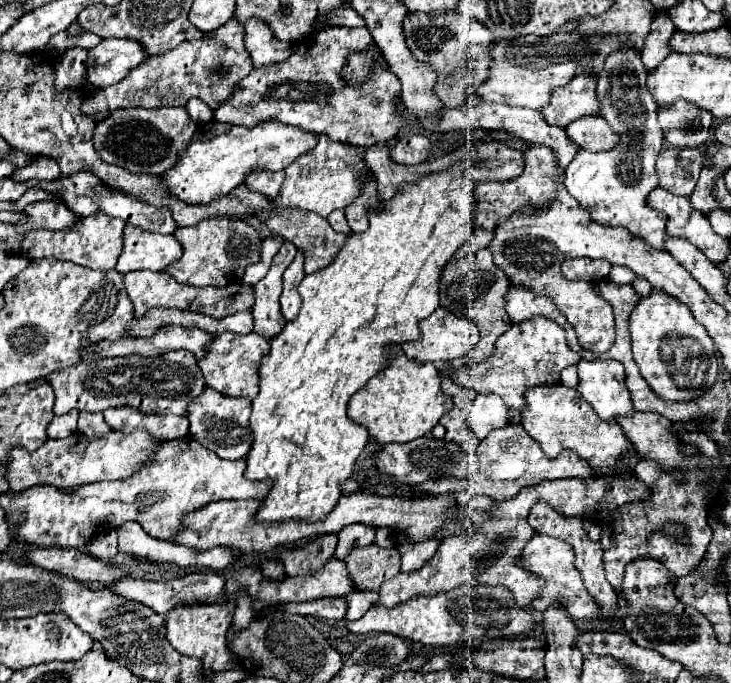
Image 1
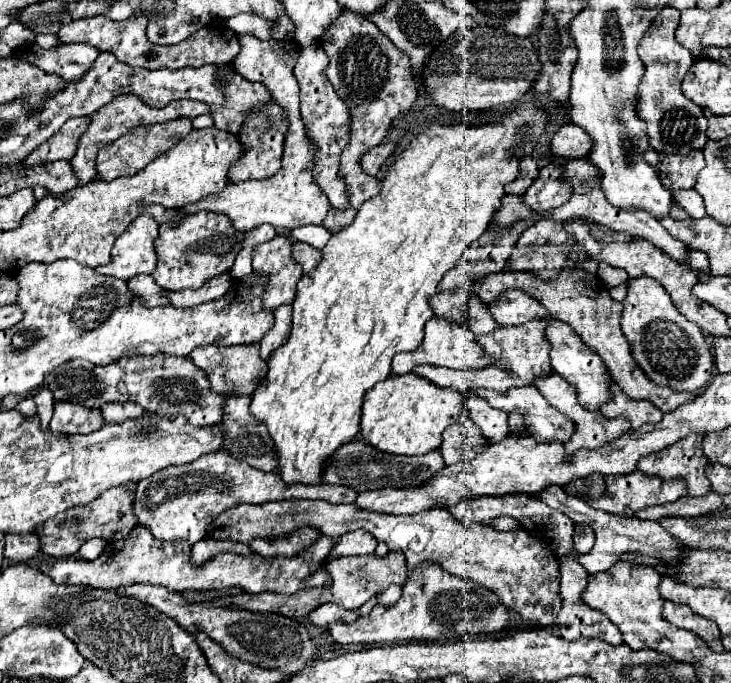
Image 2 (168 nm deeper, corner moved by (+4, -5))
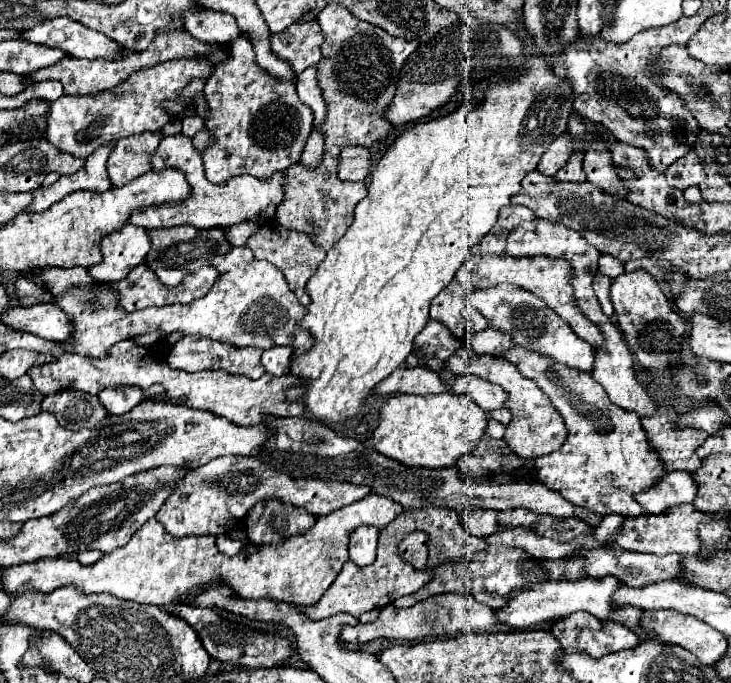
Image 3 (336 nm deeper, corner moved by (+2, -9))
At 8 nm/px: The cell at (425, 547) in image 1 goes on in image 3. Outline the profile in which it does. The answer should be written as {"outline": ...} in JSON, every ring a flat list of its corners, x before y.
{"outline":[[440,593,426,601,420,601,408,609,396,609,394,605,386,605,380,609,380,617,372,623,344,625,340,631,340,639,344,643,368,643,374,639,398,639,398,641,416,641,424,637,452,637,464,631,486,633,496,625,496,613,478,603,474,597,460,597,460,593]]}

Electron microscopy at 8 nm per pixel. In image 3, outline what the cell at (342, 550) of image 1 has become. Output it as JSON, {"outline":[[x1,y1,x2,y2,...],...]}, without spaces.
{"outline":[[358,527,350,537,350,559,356,565,372,565,376,559,376,543,380,531,376,527]]}

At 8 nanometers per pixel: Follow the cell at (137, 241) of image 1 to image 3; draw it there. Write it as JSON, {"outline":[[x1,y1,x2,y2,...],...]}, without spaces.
{"outline":[[126,225,124,229,102,239,102,263,92,265,88,273,98,283,116,283,128,277,128,273,140,265,144,265,144,257,148,257,152,243,144,227]]}

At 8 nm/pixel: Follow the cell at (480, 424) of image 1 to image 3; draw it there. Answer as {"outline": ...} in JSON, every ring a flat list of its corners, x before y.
{"outline":[[488,417,488,429,486,429,486,435,488,435,488,437,502,439,502,437,504,437,504,429,506,429,506,425,502,425,500,421]]}

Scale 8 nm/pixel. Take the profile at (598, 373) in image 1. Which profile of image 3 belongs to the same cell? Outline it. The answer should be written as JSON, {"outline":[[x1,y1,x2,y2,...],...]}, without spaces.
{"outline":[[510,283,494,285,488,289,474,289,470,293,468,303,486,317,488,327,510,333,516,345,524,349,532,349,544,357,552,357,556,363,568,365,570,369,582,369,588,373,592,371,596,359,592,345,582,341,564,319,560,319,542,299,528,293,526,289,520,289]]}

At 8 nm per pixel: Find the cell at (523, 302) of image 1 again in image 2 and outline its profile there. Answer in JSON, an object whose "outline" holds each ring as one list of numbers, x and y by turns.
{"outline":[[566,261,564,267,560,269,560,275,552,281,540,279,528,271,516,271,512,267,504,267,498,273,490,273,488,277,484,277,478,287,476,287,476,295,484,301,490,303,494,301,494,297,498,297,498,293,502,293,502,289,522,289,526,293,530,293,532,297,538,297,538,301,542,301,542,305,550,311,550,315,554,319,560,319,564,323,568,323,580,337,582,341,594,349,594,353,598,353,610,373,610,377,622,387,622,391,626,391,630,397,634,399,648,399,650,403,654,403,658,409,666,411,674,411,678,405,684,405,686,401,690,401,694,395,692,393,684,393,684,391,674,391,668,385,656,385,654,381,650,381,646,377,646,373,642,373,642,369,638,367,638,363,632,357,630,345,620,329,620,315,622,315,622,303,614,301,608,295,608,289,602,285,602,281,598,281,598,275,588,273,584,269,580,269,574,261]]}

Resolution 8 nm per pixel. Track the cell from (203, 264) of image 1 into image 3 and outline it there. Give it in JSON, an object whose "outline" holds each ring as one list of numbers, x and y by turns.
{"outline":[[182,225,172,229,152,229,148,231,148,235,152,241,152,249,148,253,146,265,158,275,164,285,180,285,180,281,184,281,184,277,192,275,196,269,210,265,212,257,230,253,232,249,224,229,196,229,190,225]]}

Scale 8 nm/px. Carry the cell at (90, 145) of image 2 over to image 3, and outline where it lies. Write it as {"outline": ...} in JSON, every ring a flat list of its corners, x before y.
{"outline":[[110,141,110,145,102,145,100,149,96,149,96,153,92,153,92,157,84,159,84,167,80,171,76,171,74,175,60,177,48,189,44,189,44,187,36,189,32,193,34,203,28,207,28,211,40,213,40,211,48,209,52,203,60,201,62,197,66,197,74,191,108,191,112,185,108,179,106,161,108,161,114,145,116,145,116,141]]}

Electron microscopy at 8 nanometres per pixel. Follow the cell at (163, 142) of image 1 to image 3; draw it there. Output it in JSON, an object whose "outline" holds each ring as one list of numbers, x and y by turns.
{"outline":[[140,133,136,137,120,139,108,159,108,175,112,187,122,187,136,177,150,171,152,153,158,149,162,141,160,133]]}

